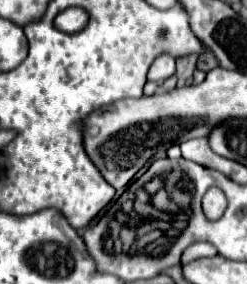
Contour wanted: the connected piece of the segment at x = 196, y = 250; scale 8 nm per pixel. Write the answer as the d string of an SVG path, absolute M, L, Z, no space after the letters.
M197 242L197 244L191 244L185 252L183 252L183 258L181 258L181 264L187 266L199 258L207 258L207 256L215 256L217 250L211 246L211 244L205 244L205 242Z

